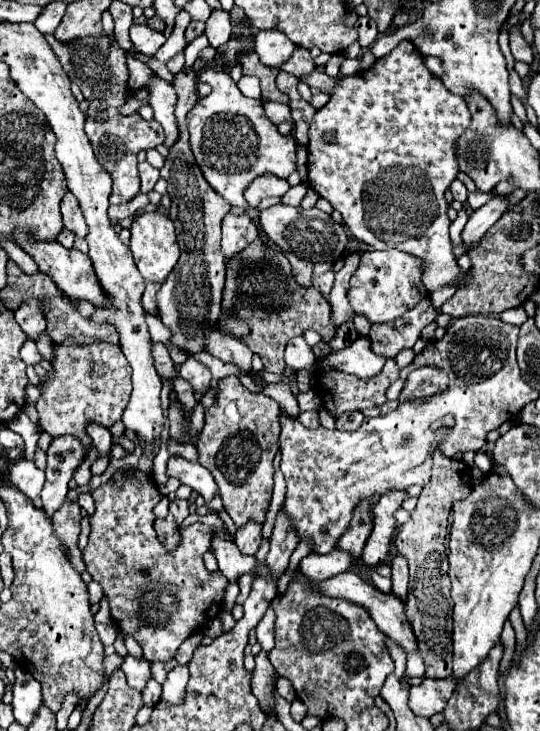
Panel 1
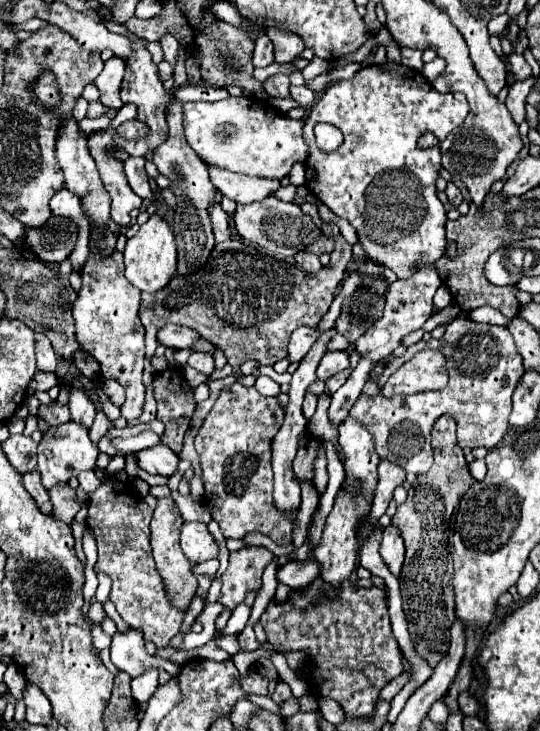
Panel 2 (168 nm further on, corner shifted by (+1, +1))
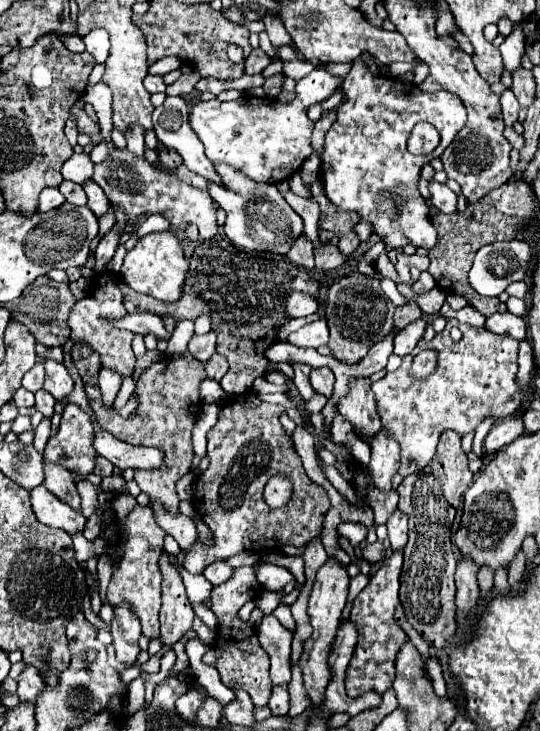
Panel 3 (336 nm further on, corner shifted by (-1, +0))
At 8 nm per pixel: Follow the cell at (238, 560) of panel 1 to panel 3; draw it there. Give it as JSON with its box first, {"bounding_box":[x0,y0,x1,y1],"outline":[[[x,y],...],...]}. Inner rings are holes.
{"bounding_box":[150,500,198,552],"outline":[[[150,500],[150,508],[154,512],[156,522],[166,530],[166,534],[170,534],[180,544],[180,548],[184,552],[188,552],[194,546],[194,542],[198,540],[198,530],[196,530],[194,520],[188,516],[168,514],[158,500]]]}

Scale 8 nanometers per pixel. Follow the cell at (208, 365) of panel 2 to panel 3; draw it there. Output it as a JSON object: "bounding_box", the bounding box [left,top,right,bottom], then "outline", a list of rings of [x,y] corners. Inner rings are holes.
{"bounding_box":[188,332,216,364],"outline":[[[214,332],[204,334],[204,336],[194,336],[190,340],[188,348],[190,348],[190,354],[194,358],[198,358],[200,362],[206,364],[216,354],[216,338],[214,338]]]}

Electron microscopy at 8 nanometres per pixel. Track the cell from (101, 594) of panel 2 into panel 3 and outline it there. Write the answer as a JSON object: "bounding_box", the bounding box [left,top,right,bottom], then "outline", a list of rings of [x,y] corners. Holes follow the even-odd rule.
{"bounding_box":[72,532,106,564],"outline":[[[76,532],[72,534],[72,540],[74,540],[74,552],[76,552],[76,558],[80,564],[88,562],[90,558],[100,558],[104,552],[106,552],[106,540],[104,538],[96,538],[96,540],[86,540],[82,532]]]}

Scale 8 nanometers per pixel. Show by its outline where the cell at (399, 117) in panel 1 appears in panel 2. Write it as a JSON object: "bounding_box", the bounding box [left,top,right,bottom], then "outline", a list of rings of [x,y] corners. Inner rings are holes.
{"bounding_box":[304,63,468,277],"outline":[[[384,63],[384,65],[372,65],[372,67],[362,67],[352,79],[348,81],[338,81],[338,83],[332,83],[324,95],[320,97],[320,101],[312,107],[310,115],[306,117],[306,127],[304,127],[304,139],[306,143],[310,145],[310,155],[308,155],[308,161],[306,161],[306,183],[308,183],[308,189],[310,193],[314,193],[336,217],[342,217],[342,219],[348,219],[352,223],[352,227],[358,231],[358,237],[360,237],[360,243],[362,247],[366,249],[366,253],[384,263],[388,269],[392,269],[398,277],[410,277],[420,265],[432,265],[434,261],[438,261],[442,255],[444,255],[444,249],[446,249],[446,231],[444,231],[444,225],[446,225],[446,211],[444,211],[444,205],[438,201],[436,197],[436,179],[438,179],[438,169],[440,169],[440,147],[430,147],[430,149],[420,149],[418,147],[418,137],[426,131],[434,133],[440,141],[454,129],[458,127],[468,115],[468,101],[464,97],[464,93],[438,93],[426,77],[420,75],[420,71],[414,71],[414,69],[408,69],[404,65],[396,65],[396,63]],[[320,121],[326,121],[326,123],[332,123],[336,125],[342,135],[344,135],[344,143],[336,149],[336,151],[320,151],[314,143],[314,131],[312,127]]]}

